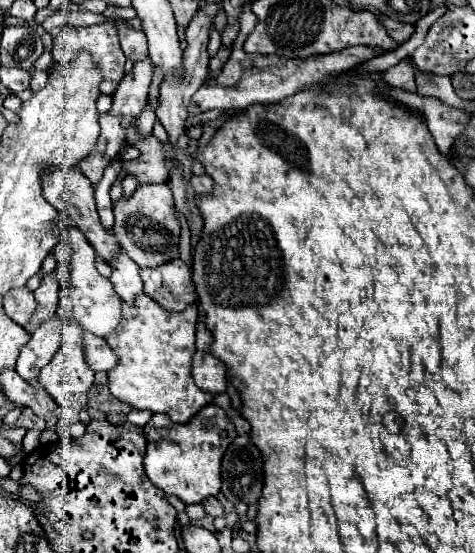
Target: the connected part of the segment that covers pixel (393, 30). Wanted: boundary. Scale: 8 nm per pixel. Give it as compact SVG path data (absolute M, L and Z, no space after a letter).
M381 16L379 20L381 20L381 24L383 24L385 28L387 28L389 36L391 36L391 38L393 38L395 42L399 42L399 44L407 42L407 40L411 38L411 34L415 32L415 26L411 26L411 24L403 24L403 22L395 22L395 20L387 18L387 16Z

